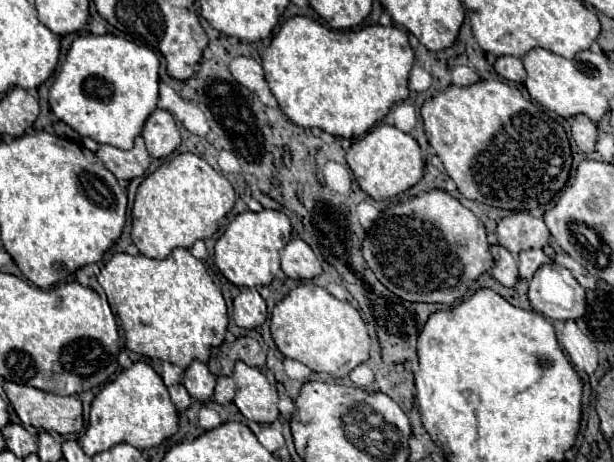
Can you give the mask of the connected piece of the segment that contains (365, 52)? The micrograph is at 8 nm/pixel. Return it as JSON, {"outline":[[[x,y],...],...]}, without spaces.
{"outline":[[[306,16],[288,18],[262,56],[266,82],[282,112],[302,128],[320,128],[342,138],[358,138],[366,134],[388,114],[394,102],[408,98],[408,74],[412,64],[414,50],[410,48],[408,32],[400,26],[374,24],[358,30],[332,30]]]}

